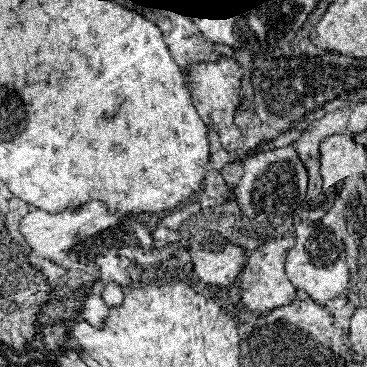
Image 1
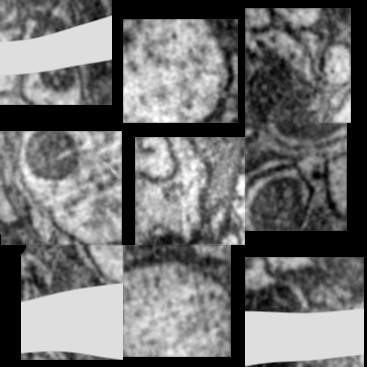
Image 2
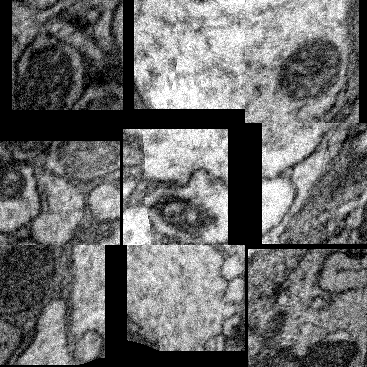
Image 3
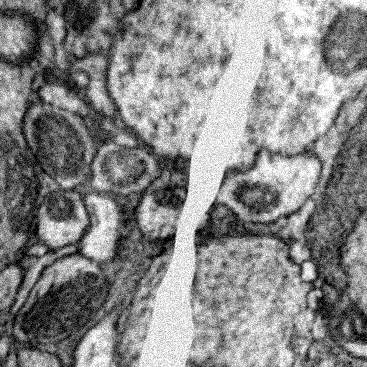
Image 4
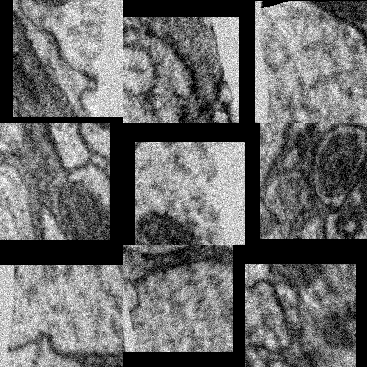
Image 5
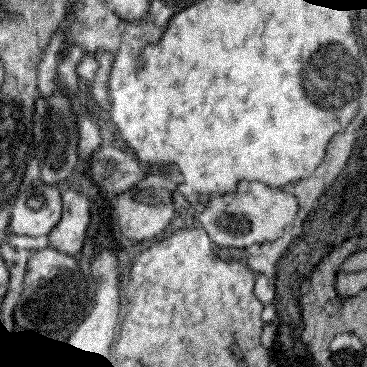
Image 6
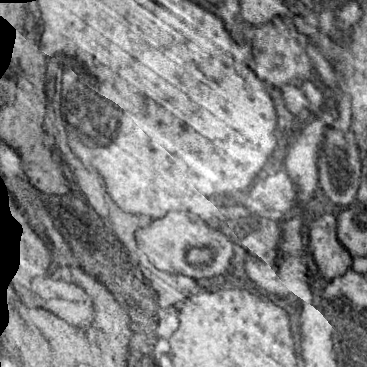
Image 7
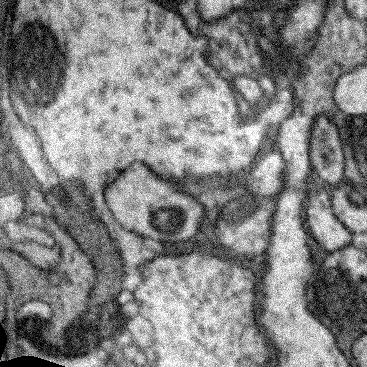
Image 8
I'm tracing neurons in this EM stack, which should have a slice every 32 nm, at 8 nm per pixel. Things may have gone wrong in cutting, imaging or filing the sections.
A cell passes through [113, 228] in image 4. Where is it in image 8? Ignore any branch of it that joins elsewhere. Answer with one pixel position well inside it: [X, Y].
[332, 234]

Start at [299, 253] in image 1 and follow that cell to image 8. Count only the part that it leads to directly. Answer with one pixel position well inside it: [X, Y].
[355, 208]

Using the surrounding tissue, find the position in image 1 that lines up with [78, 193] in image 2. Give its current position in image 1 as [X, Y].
[32, 160]

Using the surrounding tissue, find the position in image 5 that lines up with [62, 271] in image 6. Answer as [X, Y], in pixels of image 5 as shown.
[81, 186]

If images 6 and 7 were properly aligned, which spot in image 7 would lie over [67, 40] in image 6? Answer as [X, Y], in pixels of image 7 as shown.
[315, 73]

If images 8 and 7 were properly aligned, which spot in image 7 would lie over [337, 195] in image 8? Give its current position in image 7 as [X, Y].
[346, 217]

